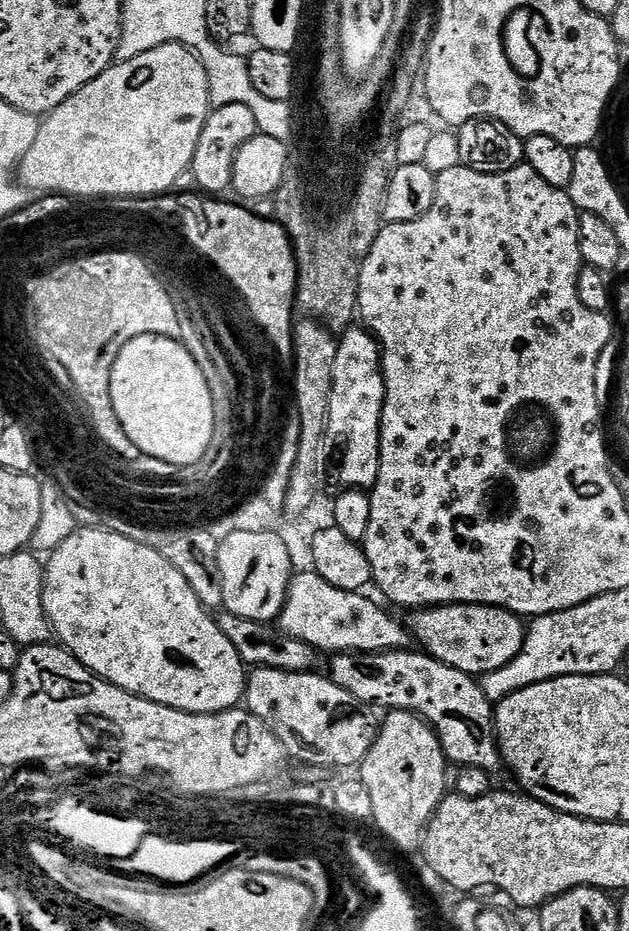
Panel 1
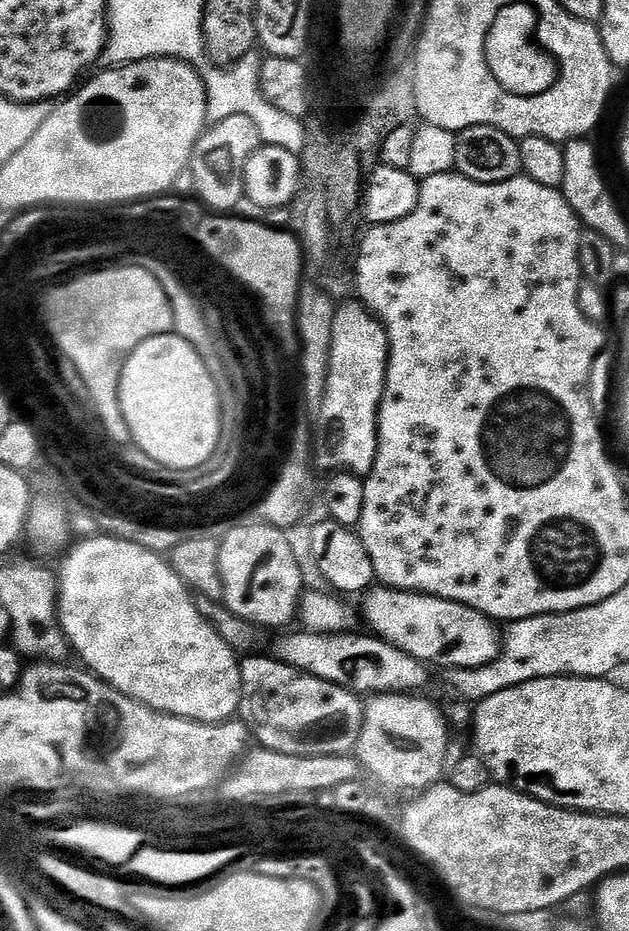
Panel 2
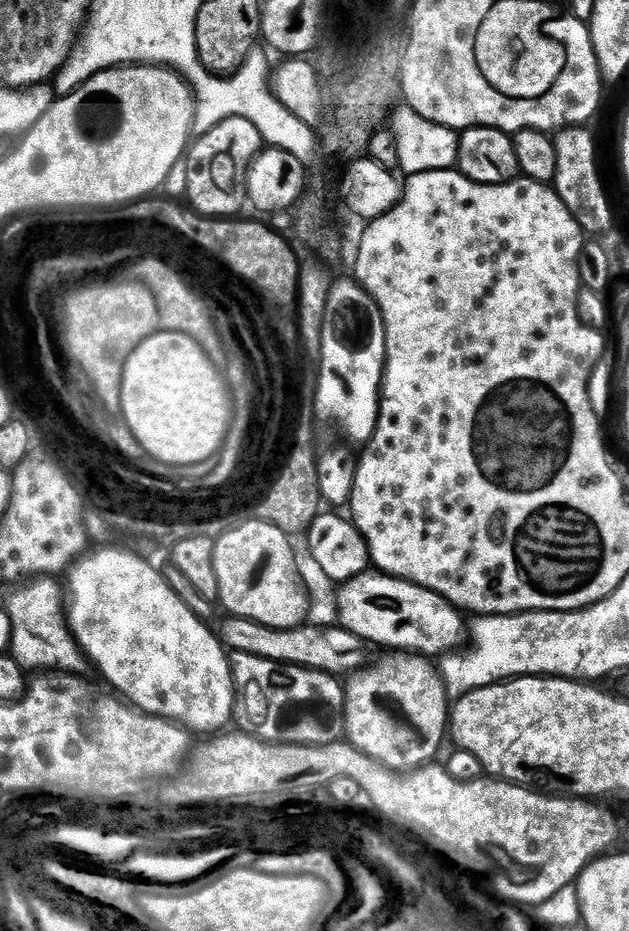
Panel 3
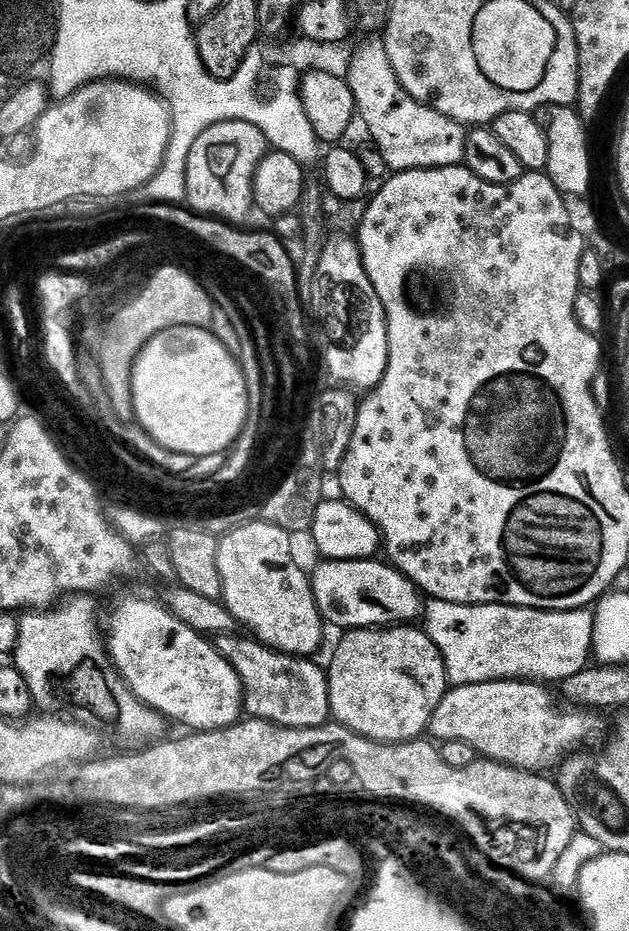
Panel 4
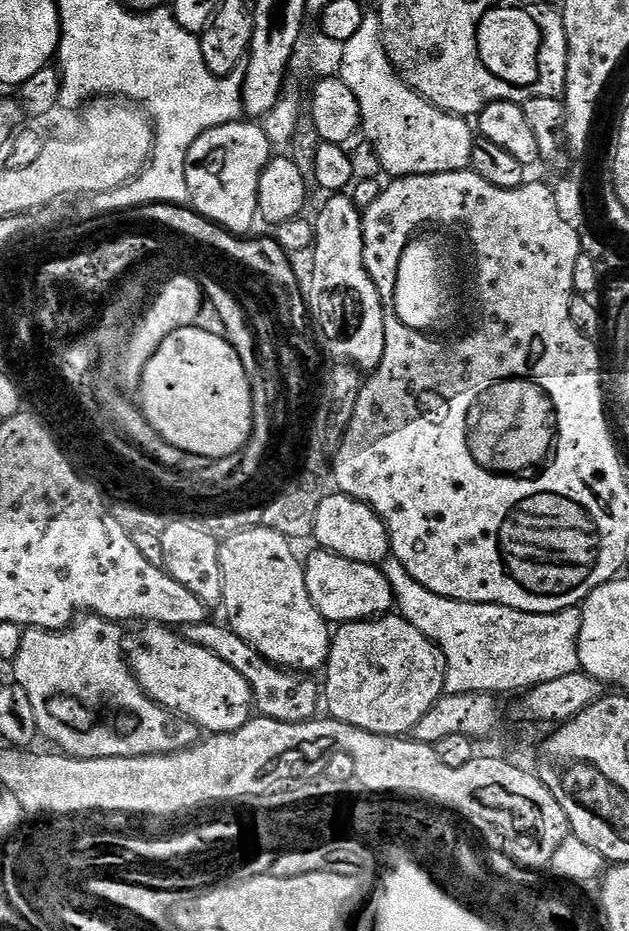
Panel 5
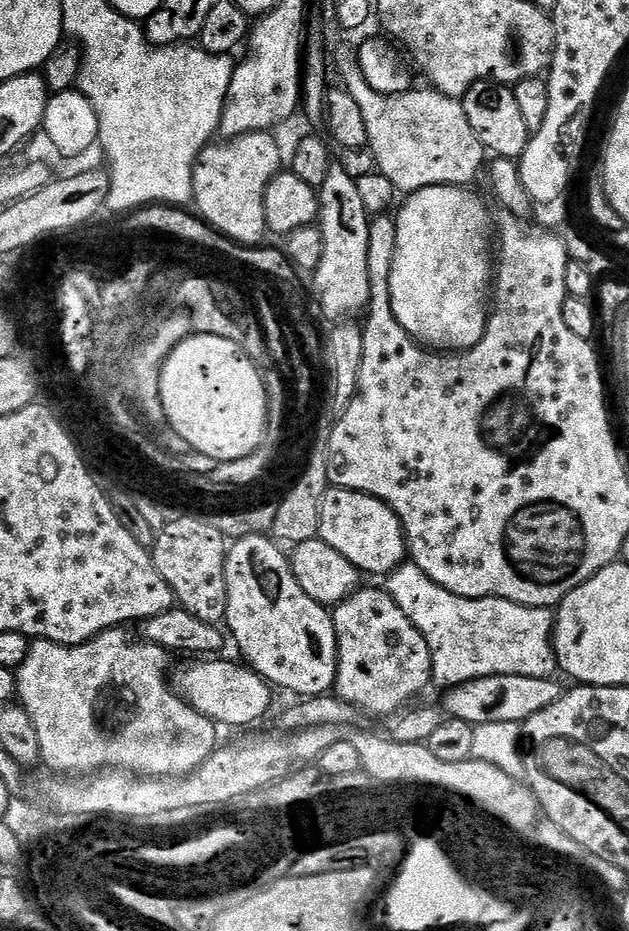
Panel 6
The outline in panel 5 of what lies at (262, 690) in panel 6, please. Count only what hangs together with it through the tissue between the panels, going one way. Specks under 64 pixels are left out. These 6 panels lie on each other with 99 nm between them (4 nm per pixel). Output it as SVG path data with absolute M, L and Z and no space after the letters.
M148 626L145 628L148 629L144 632L144 645L136 653L131 653L130 663L136 681L151 700L155 700L168 711L179 714L183 719L192 721L197 728L208 734L233 732L250 719L254 712L252 691L246 678L242 678L242 674L238 674L234 666L210 654L210 650L202 650L202 646L184 639L183 635L177 634L171 627Z

